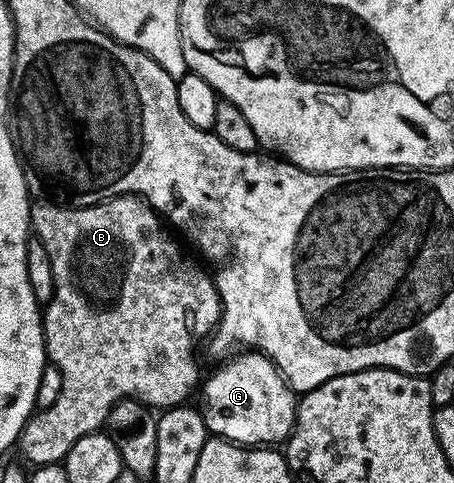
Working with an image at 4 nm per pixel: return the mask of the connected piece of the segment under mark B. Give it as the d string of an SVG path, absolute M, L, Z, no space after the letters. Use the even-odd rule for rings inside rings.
M123 196L121 198L107 198L104 202L97 202L94 206L59 206L45 200L30 207L30 224L37 241L48 248L48 260L52 260L52 280L54 281L54 295L50 302L45 303L42 316L42 335L46 341L46 356L49 365L55 366L60 372L60 396L56 396L56 404L46 410L38 410L31 414L18 437L17 449L22 449L24 457L34 466L47 466L53 462L61 463L66 454L80 440L80 436L88 436L101 431L106 424L106 417L112 407L125 398L134 398L143 406L151 408L169 408L180 406L194 390L198 382L198 358L194 353L198 350L201 338L209 339L215 333L218 319L222 316L222 301L214 283L211 271L197 257L189 258L178 247L179 239L170 238L171 231L164 225L158 211L152 209L149 202L138 196Z

